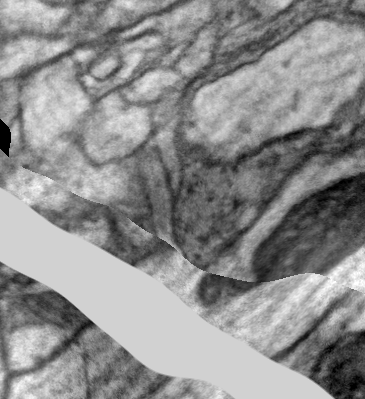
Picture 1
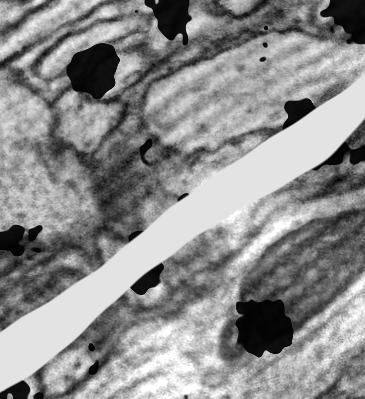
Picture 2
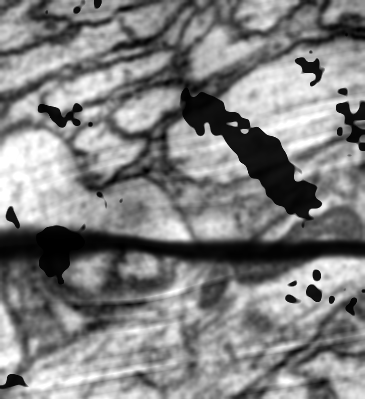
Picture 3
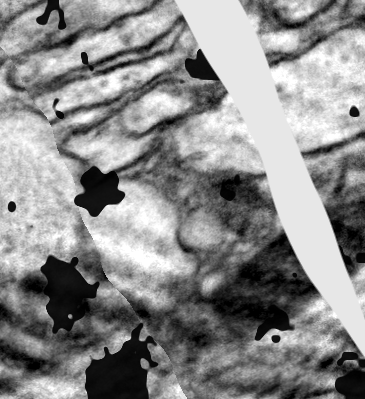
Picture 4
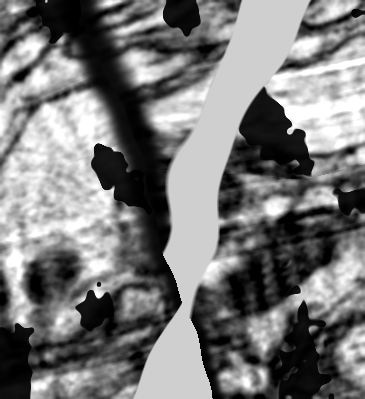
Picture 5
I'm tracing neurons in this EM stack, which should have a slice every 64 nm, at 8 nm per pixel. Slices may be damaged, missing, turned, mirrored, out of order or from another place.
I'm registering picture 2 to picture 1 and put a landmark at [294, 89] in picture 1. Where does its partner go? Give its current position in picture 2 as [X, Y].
[248, 93]

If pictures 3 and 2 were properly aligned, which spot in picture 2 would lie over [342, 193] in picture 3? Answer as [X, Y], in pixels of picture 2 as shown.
[359, 200]

